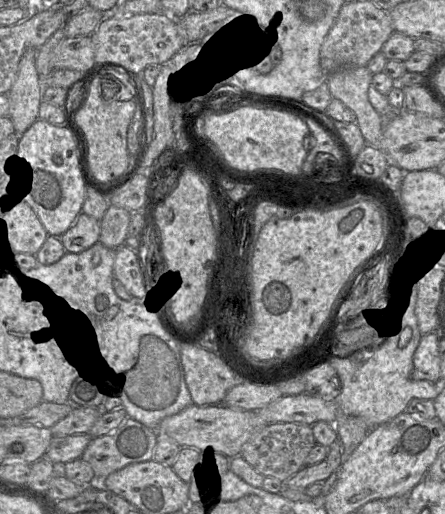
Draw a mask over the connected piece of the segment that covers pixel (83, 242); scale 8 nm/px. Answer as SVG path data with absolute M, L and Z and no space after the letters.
M80 213L72 226L61 236L67 252L82 252L99 241L100 221L85 213Z

